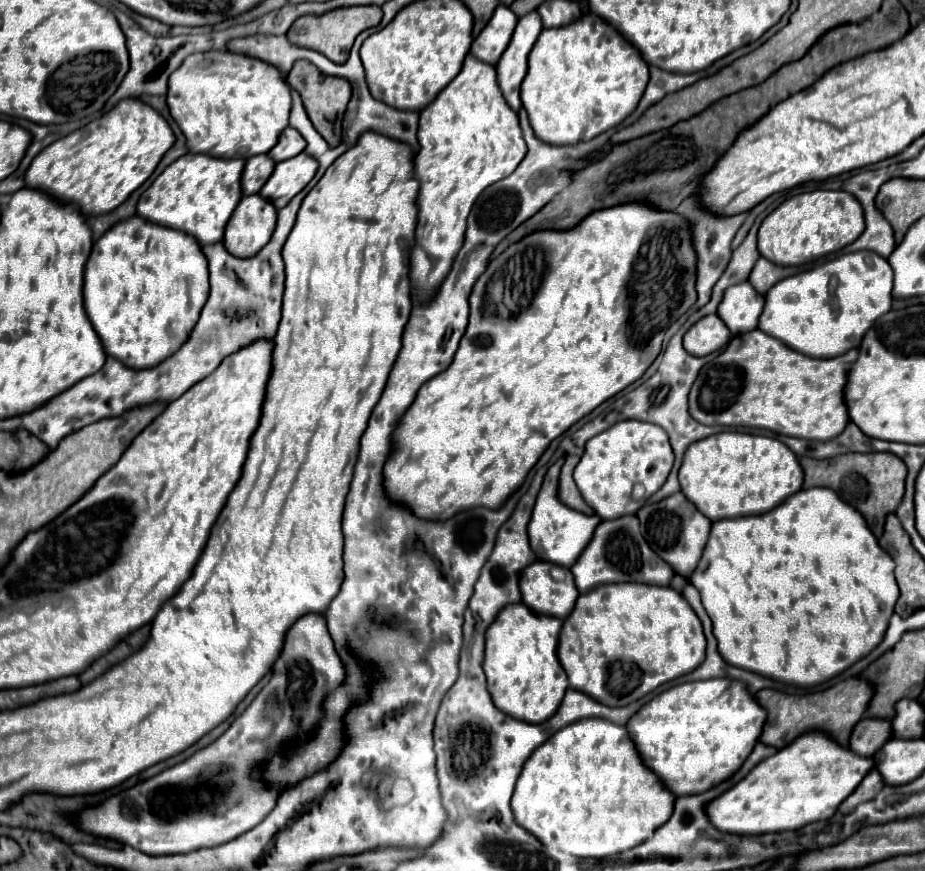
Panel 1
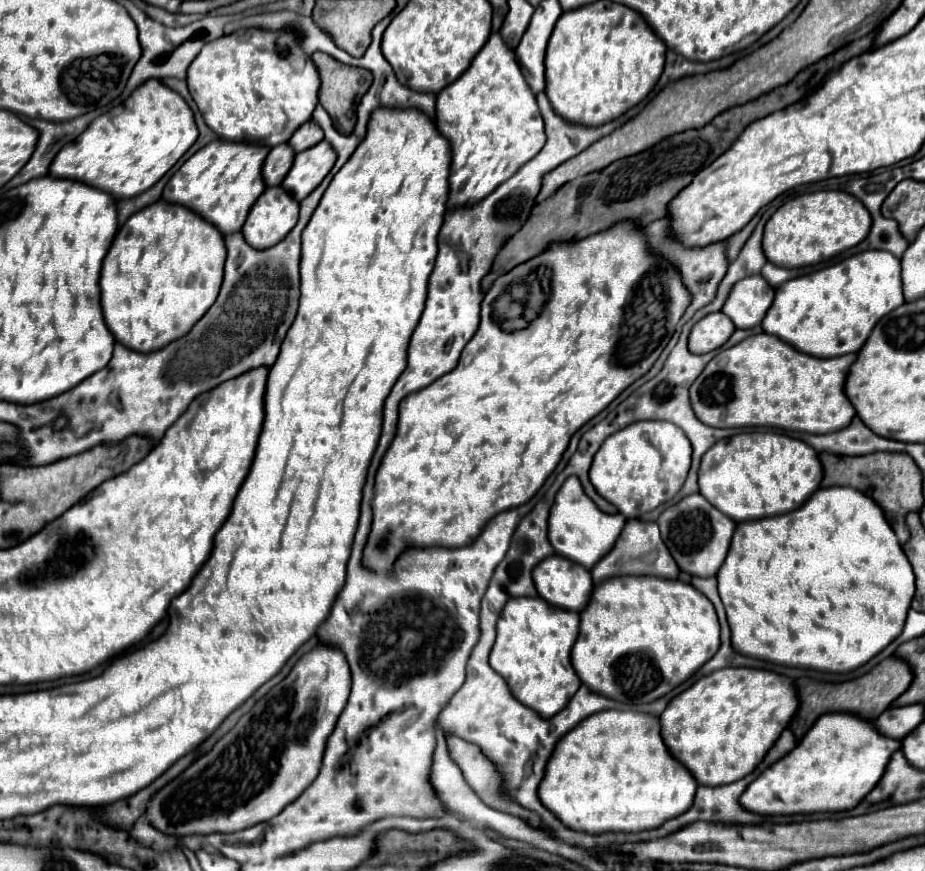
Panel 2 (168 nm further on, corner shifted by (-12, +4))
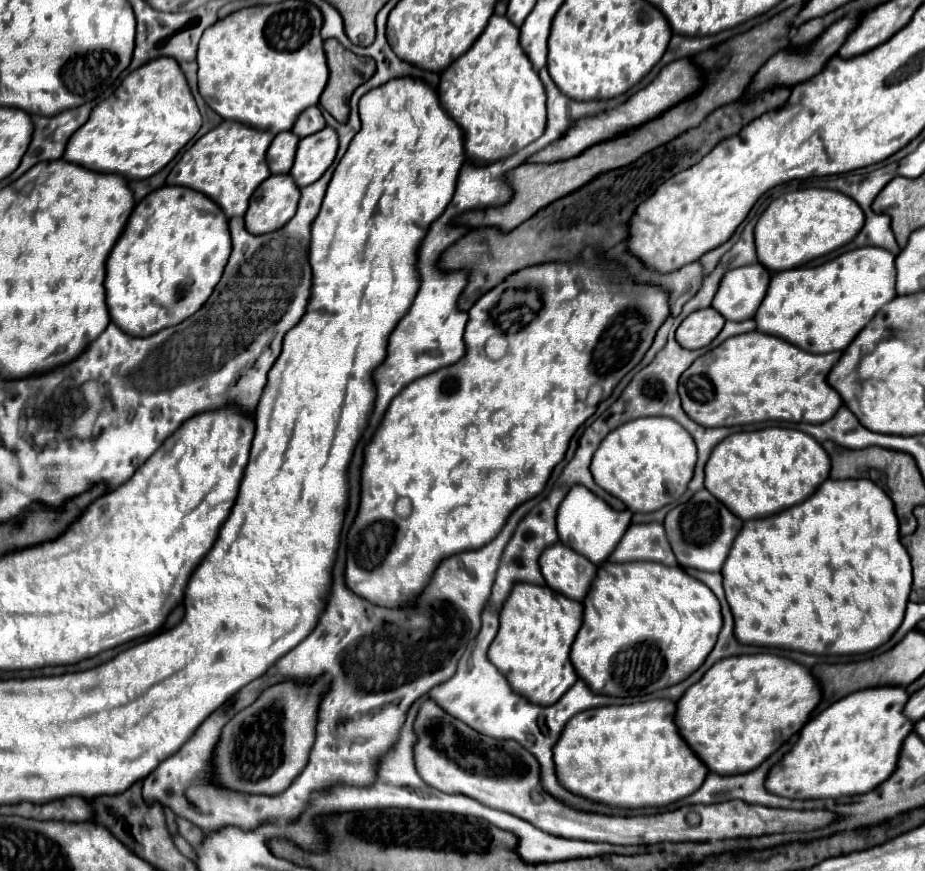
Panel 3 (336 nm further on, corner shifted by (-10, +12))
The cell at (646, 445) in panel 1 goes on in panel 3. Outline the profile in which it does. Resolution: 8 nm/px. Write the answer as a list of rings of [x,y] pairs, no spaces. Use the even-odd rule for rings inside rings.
[[[636,418],[612,430],[594,452],[590,472],[600,488],[622,500],[632,512],[654,512],[684,494],[696,464],[692,436],[672,418]]]

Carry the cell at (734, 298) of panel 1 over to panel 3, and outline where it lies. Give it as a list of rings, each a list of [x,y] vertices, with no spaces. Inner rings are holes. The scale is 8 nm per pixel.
[[[762,264],[734,268],[724,276],[712,300],[712,308],[716,308],[726,320],[734,322],[754,318],[766,296],[768,284],[770,274]]]

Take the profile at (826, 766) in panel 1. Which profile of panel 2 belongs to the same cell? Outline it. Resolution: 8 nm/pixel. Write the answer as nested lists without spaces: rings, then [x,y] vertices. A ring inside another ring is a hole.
[[[844,712],[822,714],[790,754],[786,754],[782,760],[772,764],[766,772],[762,772],[748,786],[748,790],[742,794],[740,802],[746,810],[752,810],[752,812],[764,814],[764,816],[852,810],[878,784],[878,780],[882,778],[882,774],[886,770],[890,756],[898,748],[900,748],[900,740],[880,734],[874,724],[866,724],[866,720],[858,720],[858,716],[846,716]]]

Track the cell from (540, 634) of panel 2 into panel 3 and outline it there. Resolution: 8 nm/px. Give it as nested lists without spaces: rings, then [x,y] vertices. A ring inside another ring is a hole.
[[[516,584],[500,610],[500,630],[488,648],[488,658],[506,676],[506,680],[510,682],[516,694],[524,696],[532,704],[550,706],[578,680],[576,670],[570,662],[570,646],[574,642],[576,632],[580,630],[580,624],[582,624],[582,604],[580,602],[566,598],[550,590],[548,586]]]

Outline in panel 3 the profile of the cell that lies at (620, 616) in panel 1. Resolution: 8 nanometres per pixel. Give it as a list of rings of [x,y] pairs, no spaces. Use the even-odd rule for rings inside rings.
[[[604,562],[602,566],[598,566],[598,574],[596,580],[592,582],[592,588],[588,592],[588,596],[584,598],[584,622],[580,632],[576,634],[576,640],[572,644],[572,652],[570,652],[570,660],[578,672],[578,676],[588,684],[588,688],[592,688],[592,692],[600,692],[600,694],[608,694],[608,696],[644,696],[644,694],[652,694],[656,690],[674,686],[682,680],[686,680],[694,670],[700,668],[700,664],[706,660],[706,656],[712,652],[718,632],[722,628],[722,614],[720,614],[720,604],[718,598],[712,594],[712,590],[702,584],[700,580],[688,576],[680,566],[662,566],[658,562],[628,562],[628,564],[612,564],[612,562]]]

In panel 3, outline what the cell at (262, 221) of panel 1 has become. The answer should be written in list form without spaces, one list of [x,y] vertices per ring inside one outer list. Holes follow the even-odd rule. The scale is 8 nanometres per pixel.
[[[290,174],[266,178],[254,192],[250,208],[244,214],[246,230],[254,236],[282,228],[298,208],[300,188]]]

